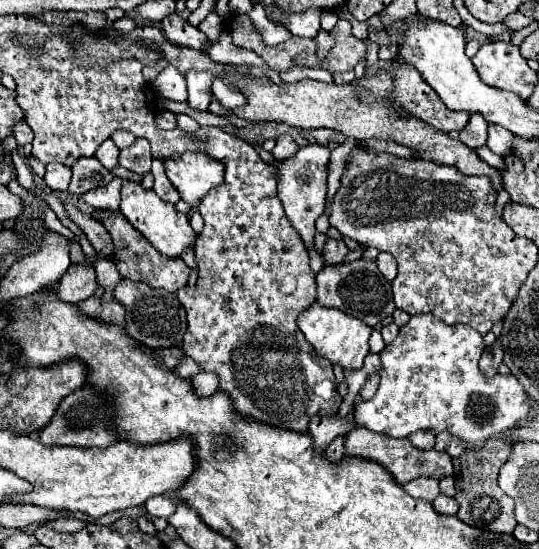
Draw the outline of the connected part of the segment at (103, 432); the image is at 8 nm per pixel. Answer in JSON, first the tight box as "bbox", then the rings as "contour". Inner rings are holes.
{"bbox":[40,383,120,447],"contour":[[[90,383],[76,389],[58,405],[52,421],[40,433],[44,445],[72,445],[72,447],[108,447],[120,441],[120,433],[114,427],[114,397],[106,391],[96,391]]]}

